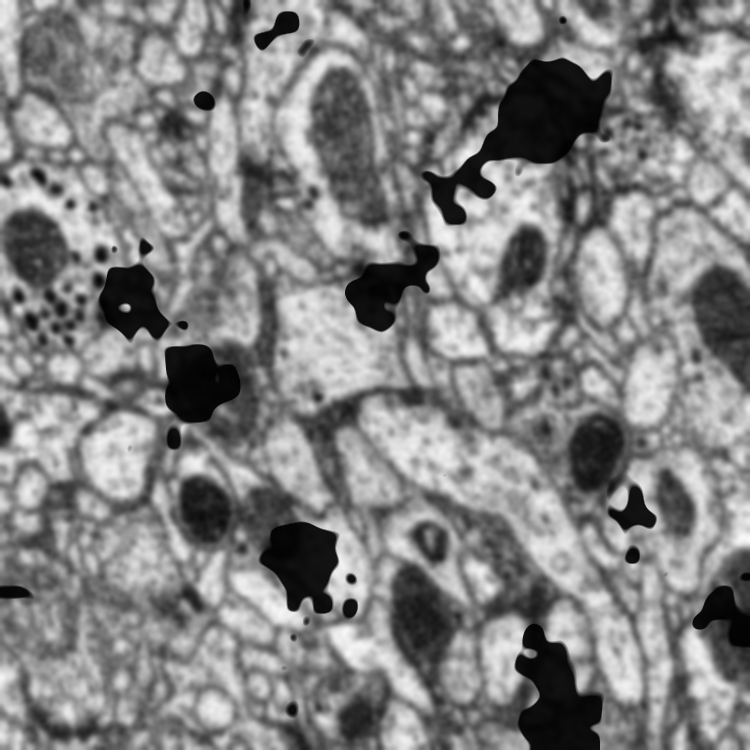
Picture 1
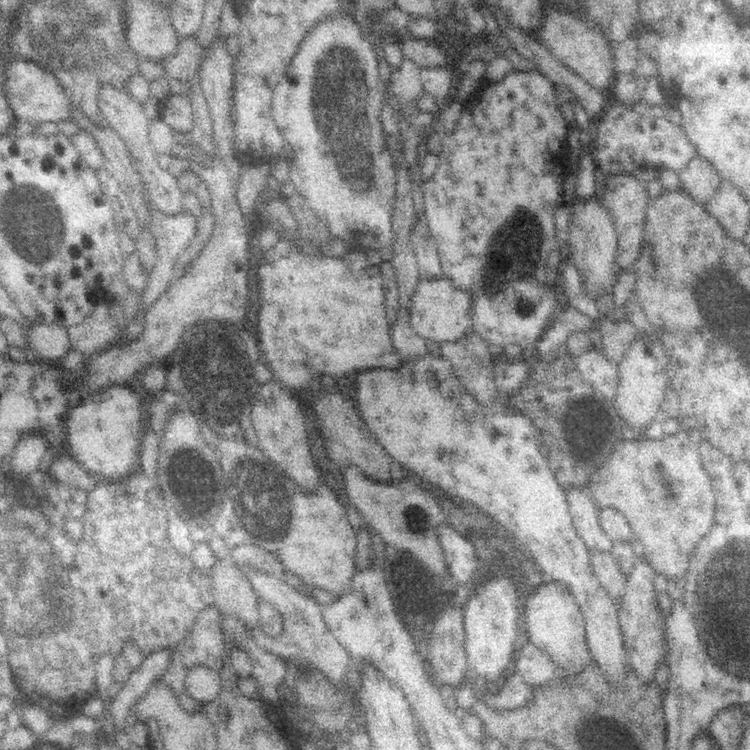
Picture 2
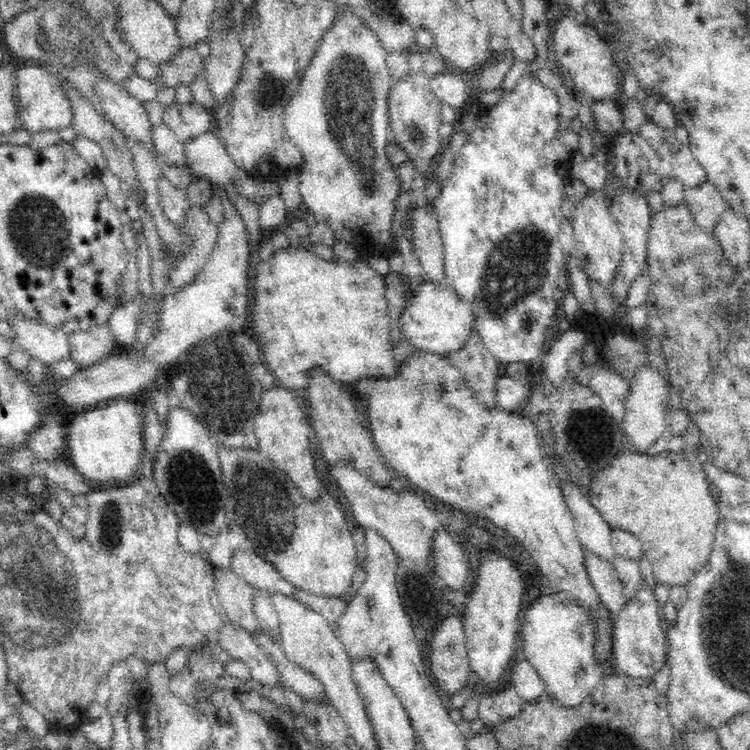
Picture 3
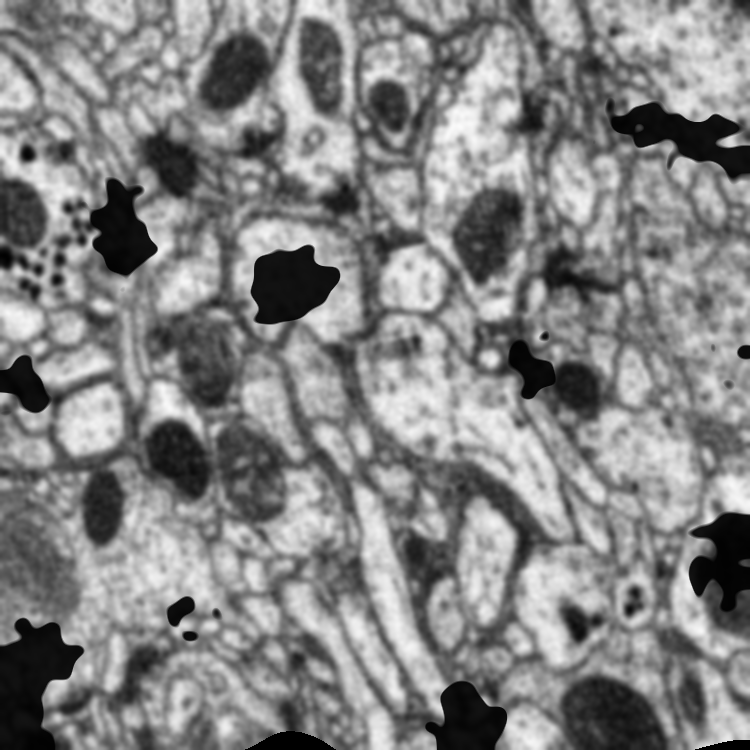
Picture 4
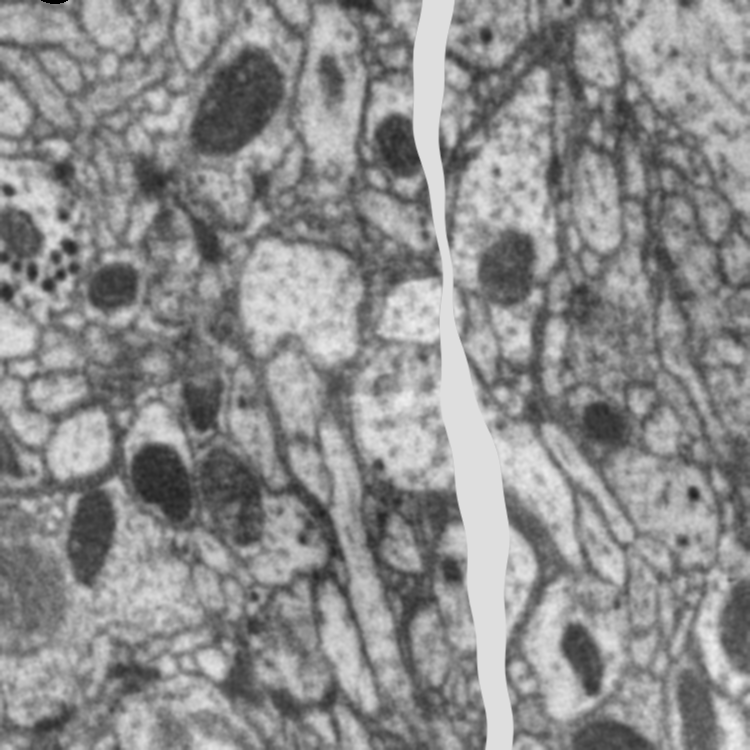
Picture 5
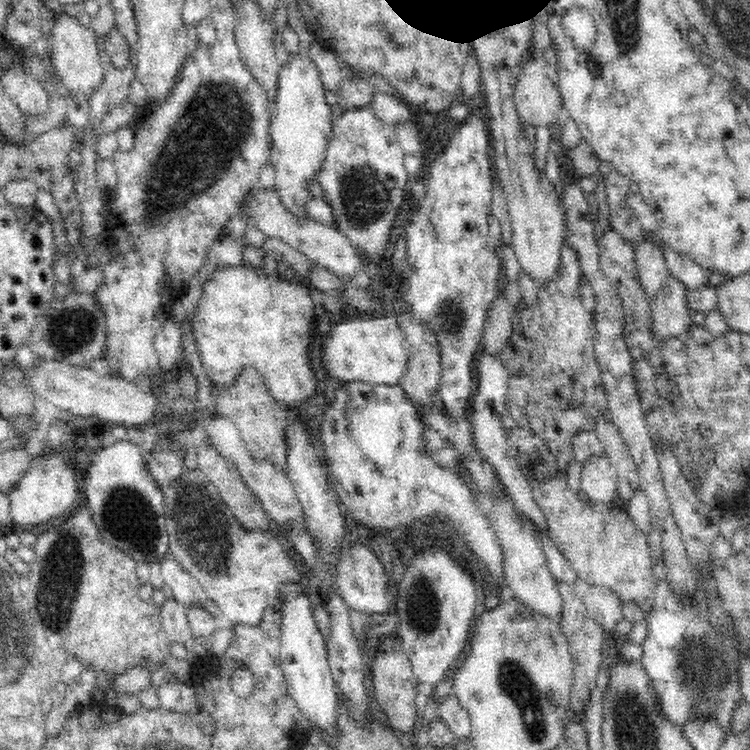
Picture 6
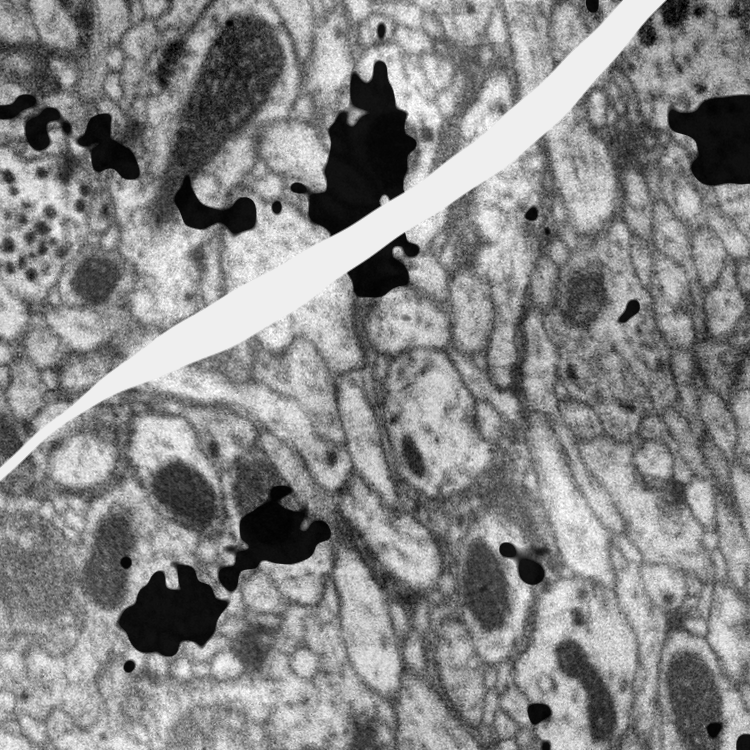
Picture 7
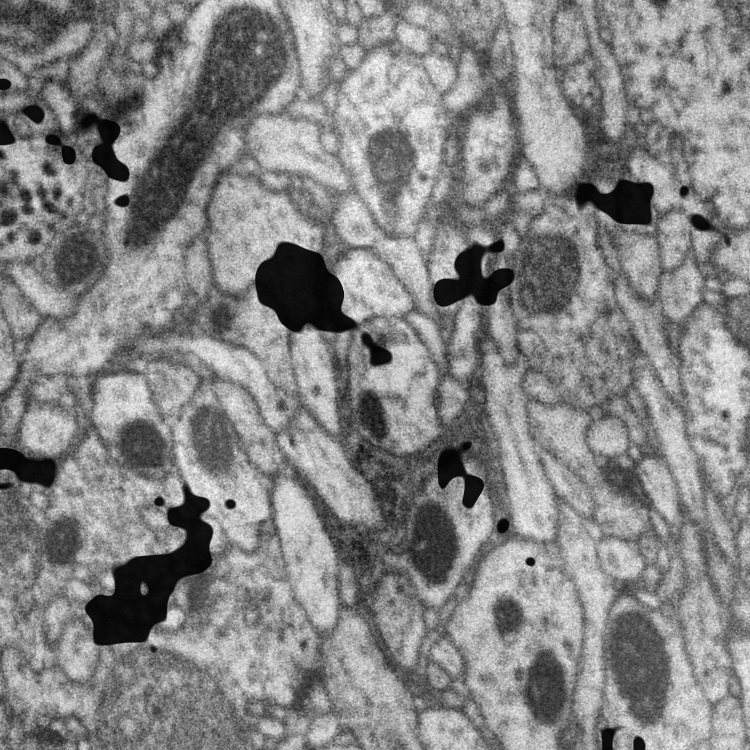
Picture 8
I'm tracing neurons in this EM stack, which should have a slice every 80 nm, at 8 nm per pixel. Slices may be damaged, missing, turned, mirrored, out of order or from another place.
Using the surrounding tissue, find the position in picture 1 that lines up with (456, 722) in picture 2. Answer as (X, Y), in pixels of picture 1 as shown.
(468, 739)

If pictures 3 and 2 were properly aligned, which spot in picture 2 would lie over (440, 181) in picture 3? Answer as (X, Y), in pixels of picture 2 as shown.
(429, 168)

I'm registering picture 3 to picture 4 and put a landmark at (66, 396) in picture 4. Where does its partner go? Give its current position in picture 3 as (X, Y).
(77, 417)

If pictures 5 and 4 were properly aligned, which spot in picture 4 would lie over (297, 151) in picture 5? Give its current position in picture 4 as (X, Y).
(283, 121)

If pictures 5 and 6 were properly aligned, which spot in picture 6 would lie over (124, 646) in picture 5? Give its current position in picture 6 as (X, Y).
(96, 687)

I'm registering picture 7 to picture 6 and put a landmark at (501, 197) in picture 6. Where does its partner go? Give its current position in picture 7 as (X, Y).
(557, 170)

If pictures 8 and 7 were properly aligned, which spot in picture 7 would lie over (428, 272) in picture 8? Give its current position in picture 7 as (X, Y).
(453, 296)

